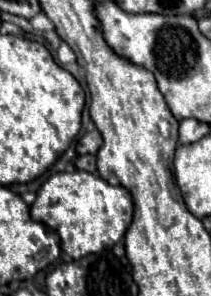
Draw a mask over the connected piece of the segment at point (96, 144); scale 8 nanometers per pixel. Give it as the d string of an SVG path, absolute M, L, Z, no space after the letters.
M97 130L85 132L77 142L77 152L79 154L97 154L101 144L103 144L103 136Z

